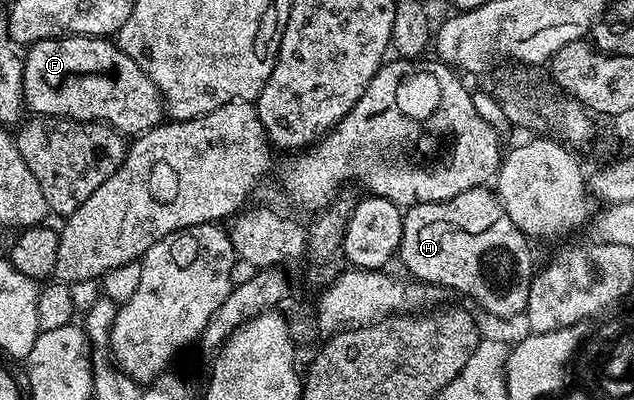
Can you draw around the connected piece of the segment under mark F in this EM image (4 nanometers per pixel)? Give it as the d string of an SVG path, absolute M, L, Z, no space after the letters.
M65 36L58 40L38 40L30 45L23 56L23 103L36 116L61 116L68 120L110 124L127 138L148 132L165 120L163 96L145 70L121 51L118 43L101 36Z

